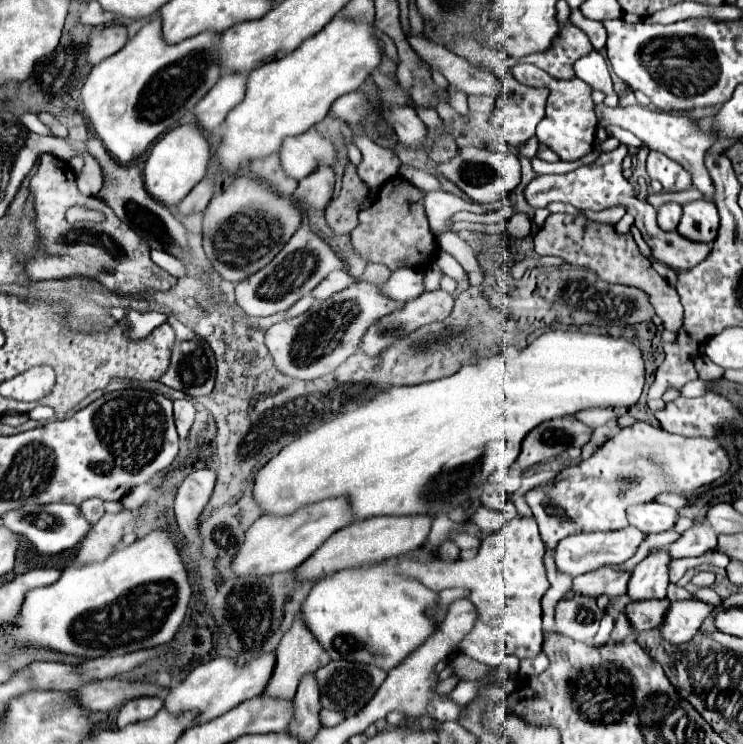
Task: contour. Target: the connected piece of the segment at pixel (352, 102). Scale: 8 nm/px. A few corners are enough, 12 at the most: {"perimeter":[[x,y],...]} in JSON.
{"perimeter":[[360,92],[344,94],[332,112],[346,122],[358,122],[366,112]]}

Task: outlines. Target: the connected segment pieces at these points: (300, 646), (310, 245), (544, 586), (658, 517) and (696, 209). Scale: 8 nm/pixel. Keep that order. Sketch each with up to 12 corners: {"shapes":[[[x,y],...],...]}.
{"shapes":[[[300,618],[276,650],[262,696],[292,700],[330,658]],[[300,226],[236,284],[248,316],[288,310],[342,260]],[[534,518],[486,536],[472,560],[396,572],[432,592],[466,588],[478,622],[458,652],[498,668],[536,658],[550,588]],[[658,502],[634,504],[630,526],[644,534],[670,530],[674,508]],[[712,202],[684,204],[678,234],[712,242],[720,218]]]}

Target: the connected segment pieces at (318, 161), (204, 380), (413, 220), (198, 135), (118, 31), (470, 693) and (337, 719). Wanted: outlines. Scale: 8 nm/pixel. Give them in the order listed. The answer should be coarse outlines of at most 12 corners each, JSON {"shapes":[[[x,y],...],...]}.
{"shapes":[[[310,128],[286,138],[280,164],[302,180],[336,166],[336,146]],[[174,316],[170,368],[160,382],[194,398],[216,380],[212,348]],[[390,178],[360,212],[354,252],[428,268],[438,244],[424,192]],[[198,126],[158,138],[144,188],[178,204],[206,174],[210,146]],[[106,26],[86,42],[86,60],[96,66],[128,42],[124,26]],[[462,680],[452,694],[452,702],[464,706],[484,684]],[[320,711],[324,727],[334,727],[345,719],[343,712]]]}

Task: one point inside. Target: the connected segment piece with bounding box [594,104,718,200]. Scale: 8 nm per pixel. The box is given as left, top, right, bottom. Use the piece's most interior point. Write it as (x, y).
(678, 136)

